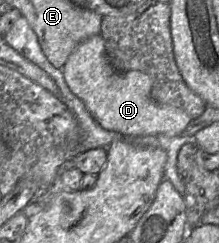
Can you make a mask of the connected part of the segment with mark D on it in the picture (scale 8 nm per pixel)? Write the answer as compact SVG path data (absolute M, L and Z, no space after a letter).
M101 35L81 42L62 67L64 80L85 105L92 118L104 129L126 137L181 134L191 117L182 109L159 104L151 96L153 79L141 71L119 72L110 64Z

